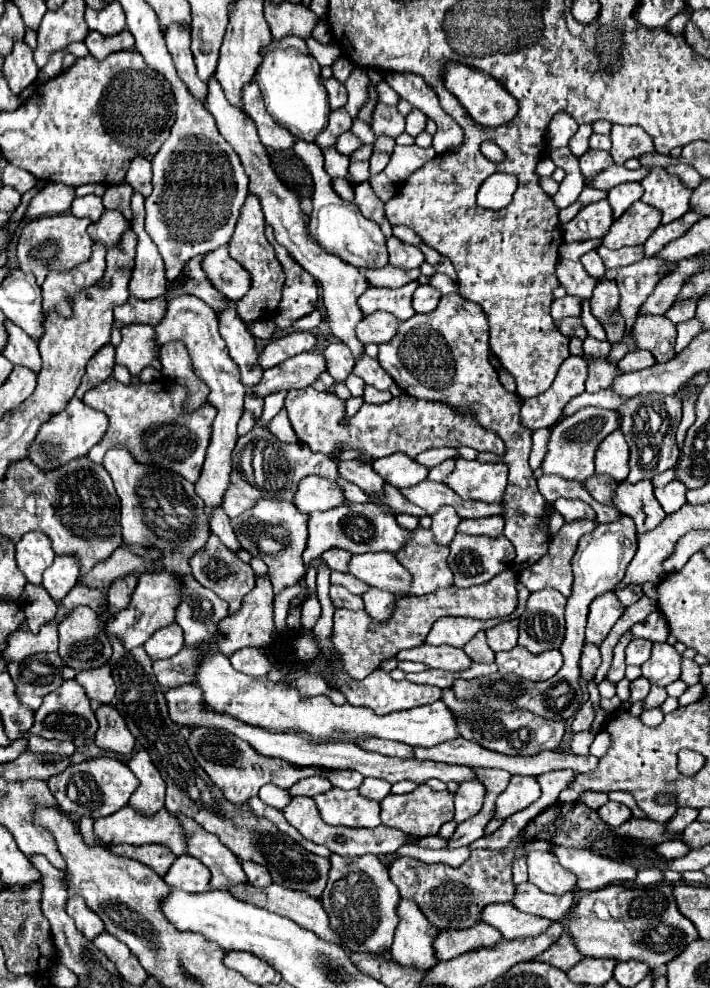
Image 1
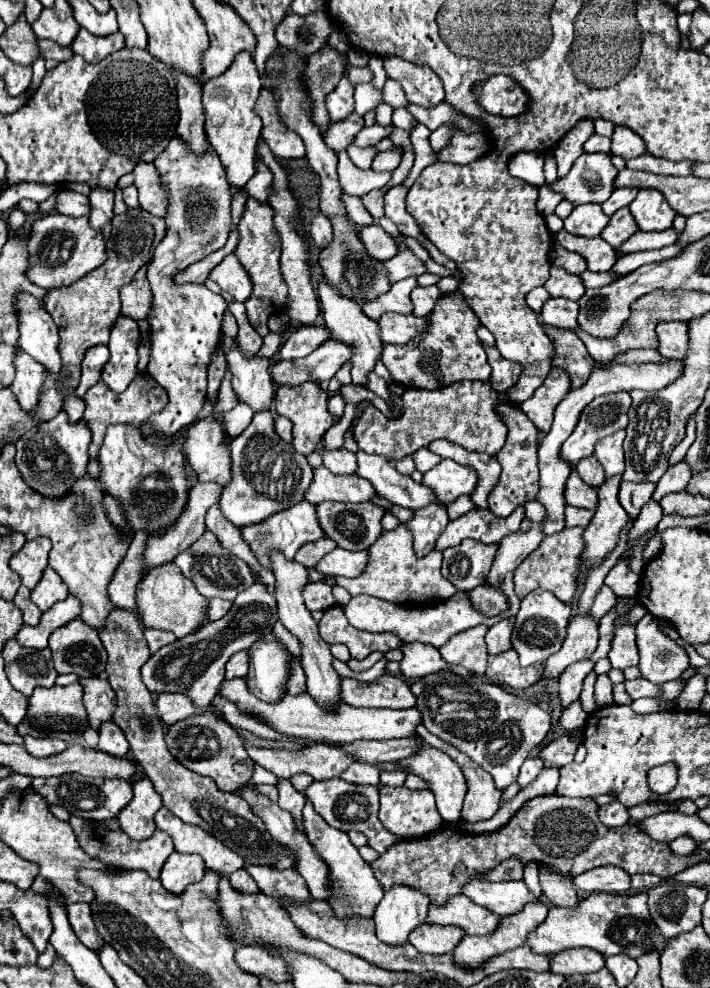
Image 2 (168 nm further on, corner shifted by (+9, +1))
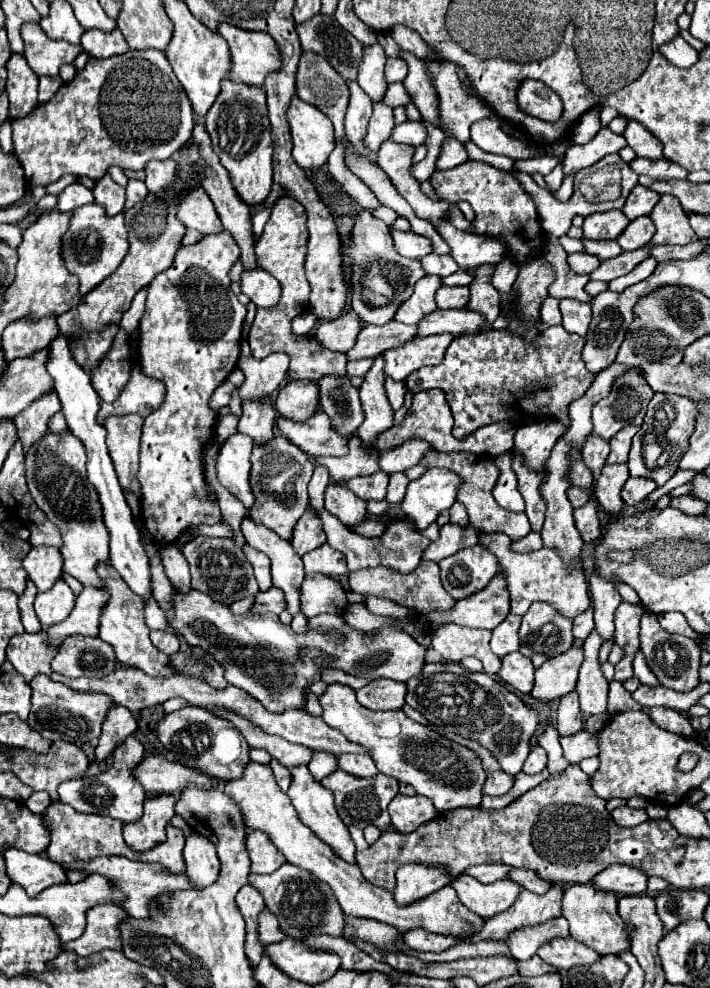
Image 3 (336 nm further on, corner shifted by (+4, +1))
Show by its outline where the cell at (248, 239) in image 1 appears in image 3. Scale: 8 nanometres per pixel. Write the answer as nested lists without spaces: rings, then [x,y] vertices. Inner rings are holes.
[[[284,196],[274,204],[272,216],[264,226],[262,236],[256,242],[256,258],[258,266],[270,272],[280,284],[282,284],[282,298],[276,308],[258,308],[256,318],[252,322],[248,344],[252,350],[252,356],[256,360],[262,360],[274,352],[284,352],[290,356],[290,368],[288,376],[294,380],[318,380],[322,376],[344,376],[348,358],[345,353],[324,350],[324,346],[318,346],[316,338],[312,334],[296,336],[292,332],[292,318],[308,310],[308,278],[304,274],[304,254],[308,244],[308,228],[306,228],[306,210],[304,206]]]

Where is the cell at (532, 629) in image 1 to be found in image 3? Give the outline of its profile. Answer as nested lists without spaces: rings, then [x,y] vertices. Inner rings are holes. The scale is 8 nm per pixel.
[[[534,602],[524,614],[520,626],[520,652],[534,662],[534,668],[570,650],[572,642],[572,622],[560,616],[550,604]]]

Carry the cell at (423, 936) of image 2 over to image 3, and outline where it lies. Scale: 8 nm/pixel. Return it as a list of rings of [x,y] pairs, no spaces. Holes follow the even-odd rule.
[[[416,928],[416,930],[408,930],[404,934],[404,942],[418,952],[444,952],[444,950],[452,948],[458,940],[454,936],[432,934],[422,928]]]

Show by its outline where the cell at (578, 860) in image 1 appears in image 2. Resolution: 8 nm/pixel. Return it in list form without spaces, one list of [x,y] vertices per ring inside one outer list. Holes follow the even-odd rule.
[[[603,866],[603,868],[587,870],[579,876],[575,876],[573,884],[583,894],[591,894],[591,892],[623,894],[631,888],[629,880],[631,880],[631,876],[625,870],[621,870],[617,866]]]

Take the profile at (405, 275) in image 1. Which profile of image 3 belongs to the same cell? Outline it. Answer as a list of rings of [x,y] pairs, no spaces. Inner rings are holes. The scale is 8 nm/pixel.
[[[434,252],[422,258],[422,268],[424,268],[426,274],[436,274],[440,278],[450,276],[450,274],[460,270],[460,266],[456,266],[456,260],[452,258],[452,254],[440,256],[440,254],[434,254]]]

